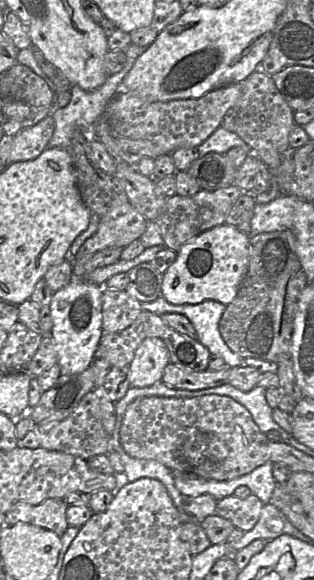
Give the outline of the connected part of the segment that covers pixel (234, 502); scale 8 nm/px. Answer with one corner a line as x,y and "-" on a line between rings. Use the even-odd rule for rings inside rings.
253,494
245,499
232,495
218,501
215,514
231,521
235,528
247,532
258,522
263,505

